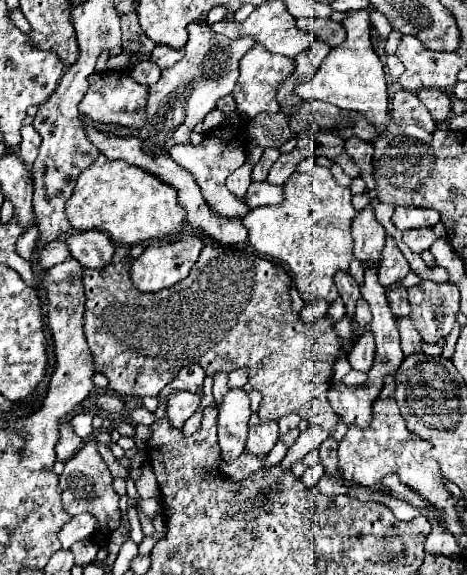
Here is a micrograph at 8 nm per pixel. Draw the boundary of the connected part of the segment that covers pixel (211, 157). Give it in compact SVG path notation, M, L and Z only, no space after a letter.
M225 126L222 129L216 129L214 133L204 134L204 141L200 145L176 145L170 149L170 157L174 157L174 161L178 165L182 165L186 171L190 171L194 175L194 179L198 181L202 195L206 199L206 203L210 205L210 209L222 217L244 217L248 213L248 207L234 197L228 187L226 187L226 179L230 173L234 173L244 161L246 161L246 146L243 136L238 136L238 127Z

